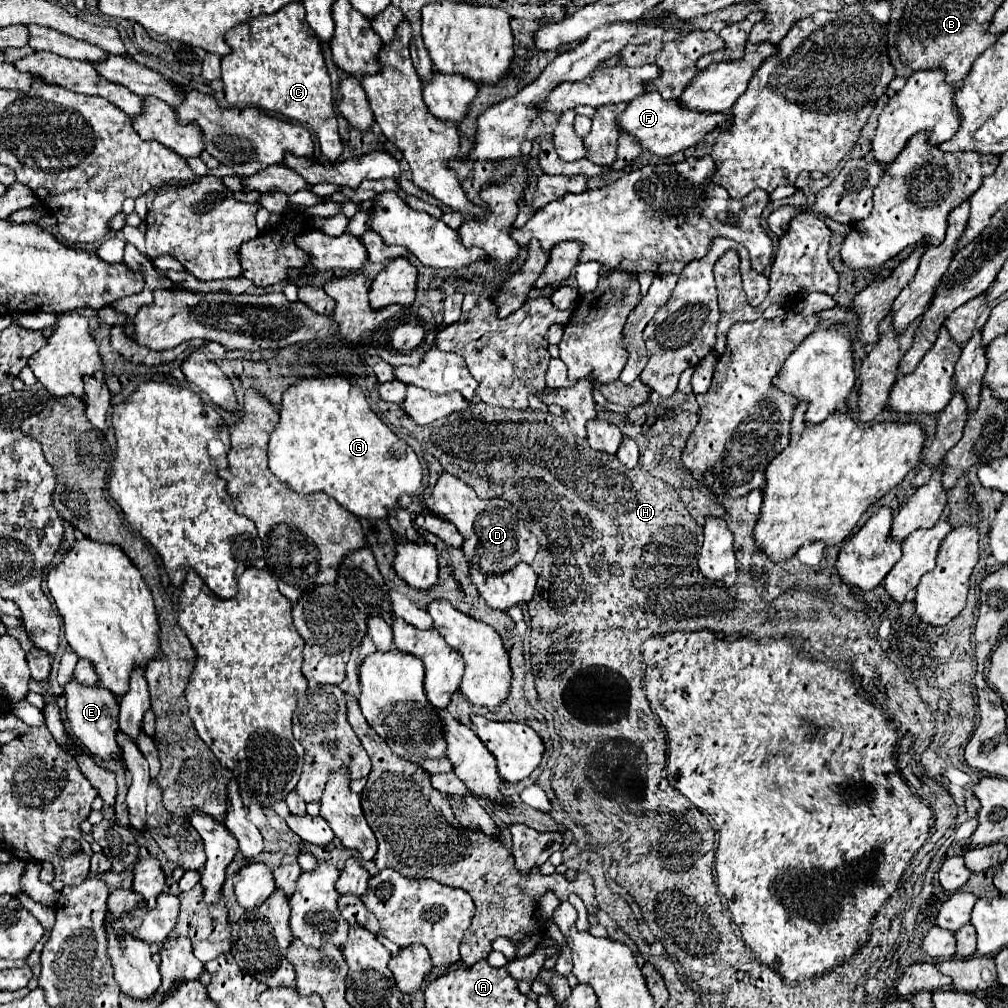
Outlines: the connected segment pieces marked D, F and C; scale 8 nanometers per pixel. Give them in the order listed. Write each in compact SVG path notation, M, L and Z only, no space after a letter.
M443 473L433 487L431 495L425 499L425 507L451 521L459 533L463 533L463 553L471 565L471 559L479 557L479 567L485 575L501 575L503 571L511 571L515 563L533 563L539 543L537 537L525 527L525 521L519 517L519 511L505 499L479 499L477 493L459 481L457 477Z
M647 91L645 95L633 99L625 113L619 117L619 125L635 135L645 149L659 157L669 157L677 151L689 149L691 145L699 143L707 133L711 133L717 127L723 127L725 123L731 121L731 113L723 115L711 115L711 113L701 113L701 111L685 111L679 107L677 99L663 99L657 91Z
M291 3L277 13L259 15L227 31L225 41L231 47L231 53L221 61L227 103L231 107L257 107L303 123L317 135L323 157L335 163L343 153L343 145L337 131L331 79L319 39L307 27L303 5Z

